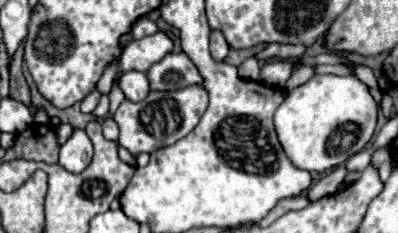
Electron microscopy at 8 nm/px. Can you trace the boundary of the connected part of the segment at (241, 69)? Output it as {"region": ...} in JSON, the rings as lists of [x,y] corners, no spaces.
{"region":[[[249,57],[238,66],[238,75],[244,80],[257,81],[260,75],[260,68],[260,62],[254,57]]]}

